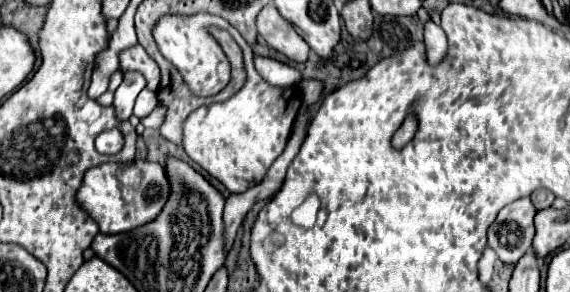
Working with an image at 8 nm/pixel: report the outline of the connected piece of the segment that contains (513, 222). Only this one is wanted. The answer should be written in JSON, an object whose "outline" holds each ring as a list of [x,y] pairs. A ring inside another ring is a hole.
{"outline":[[[523,197],[503,207],[497,219],[491,223],[487,245],[499,255],[503,263],[517,263],[519,257],[531,249],[535,235],[533,215],[535,207],[531,205],[531,199]]]}

